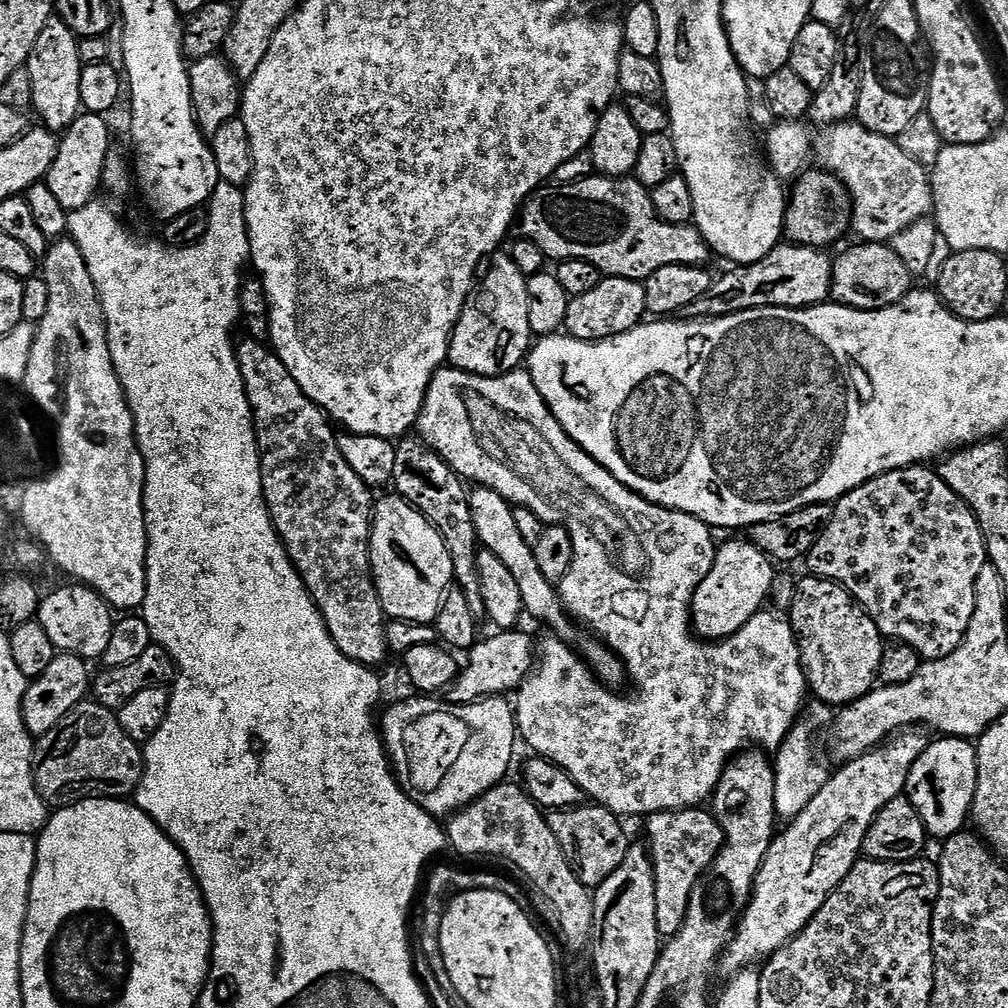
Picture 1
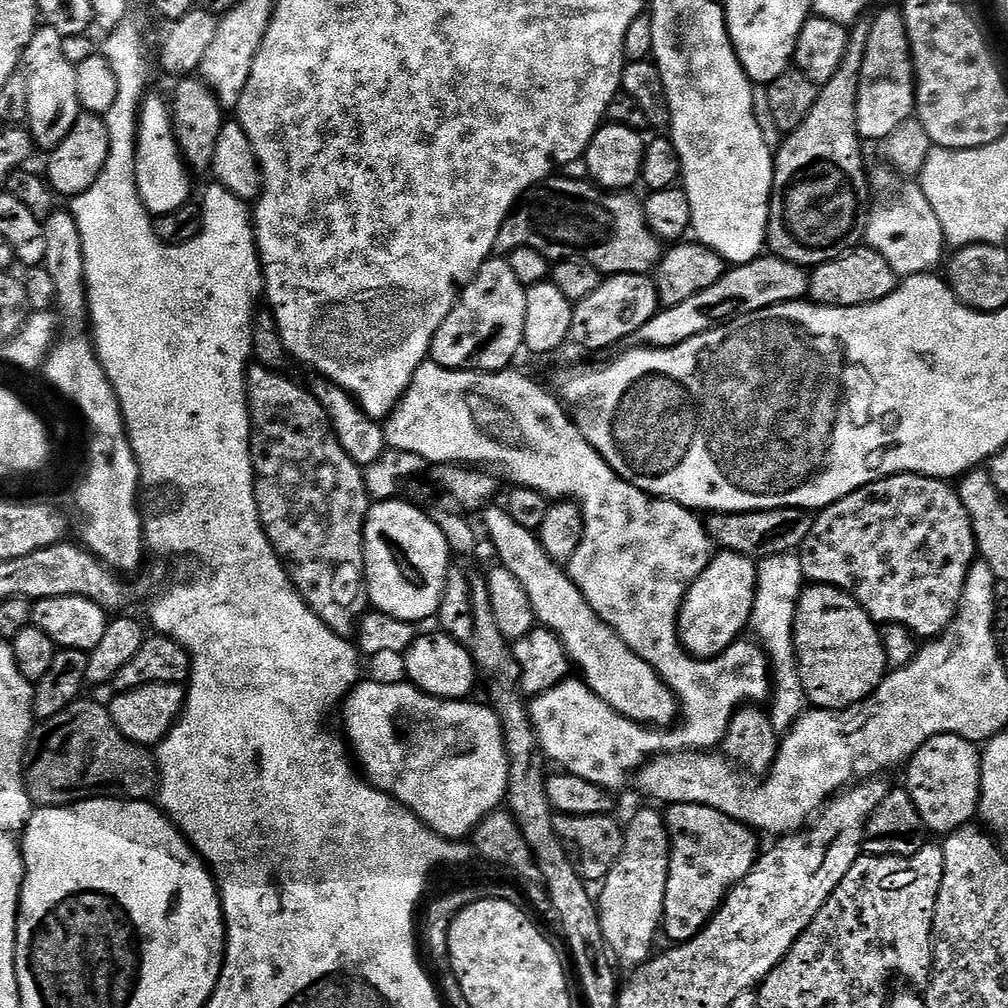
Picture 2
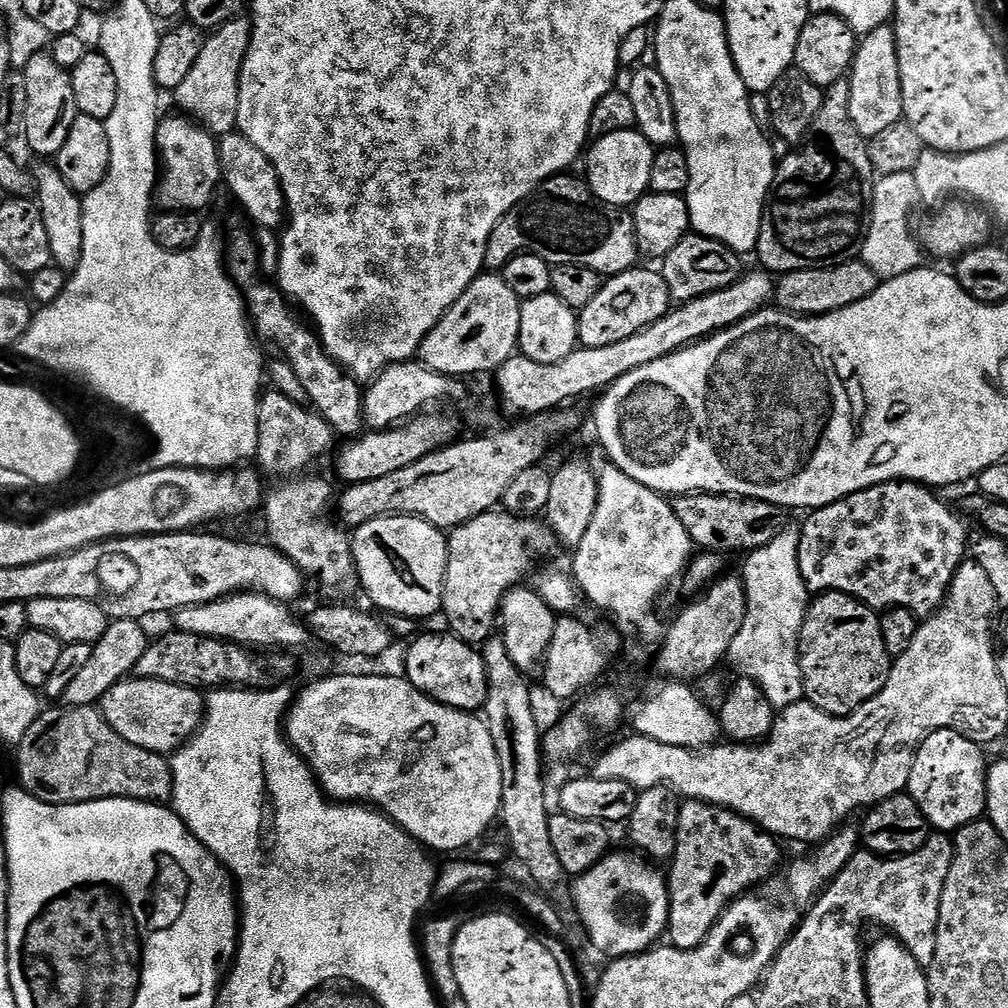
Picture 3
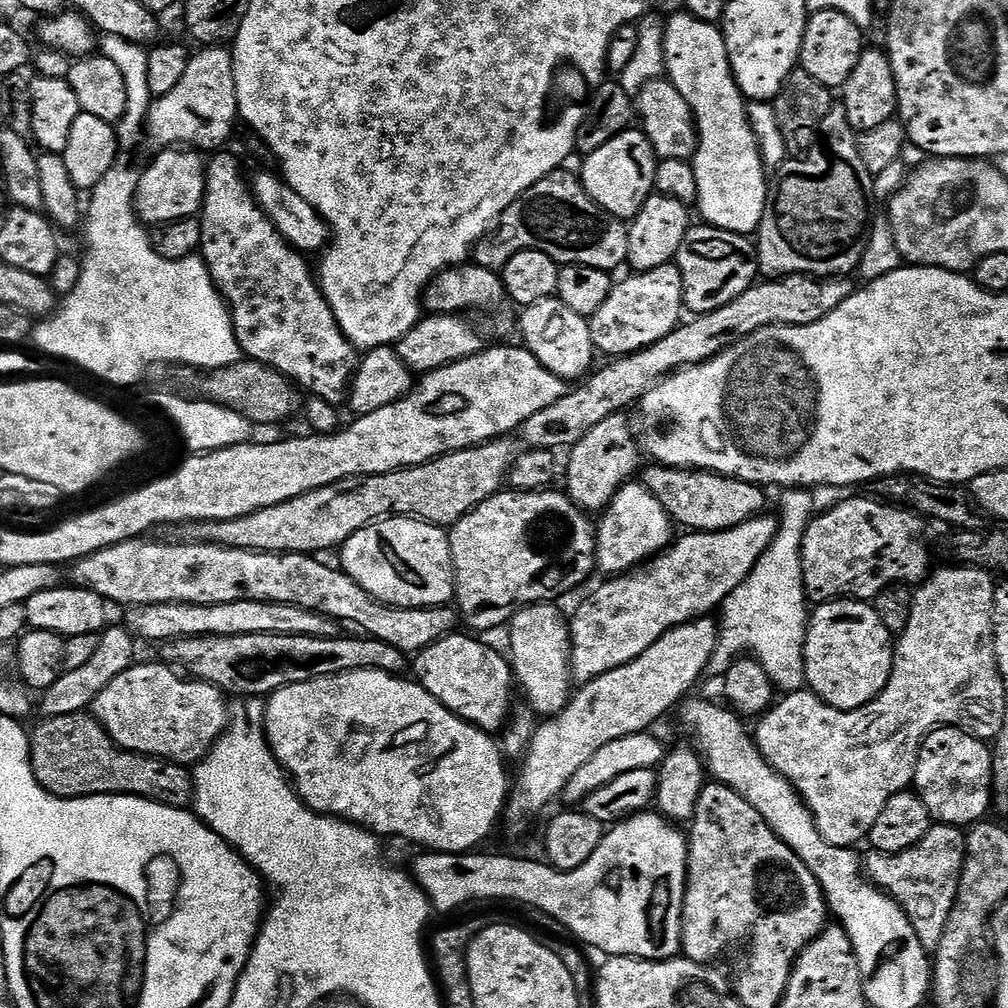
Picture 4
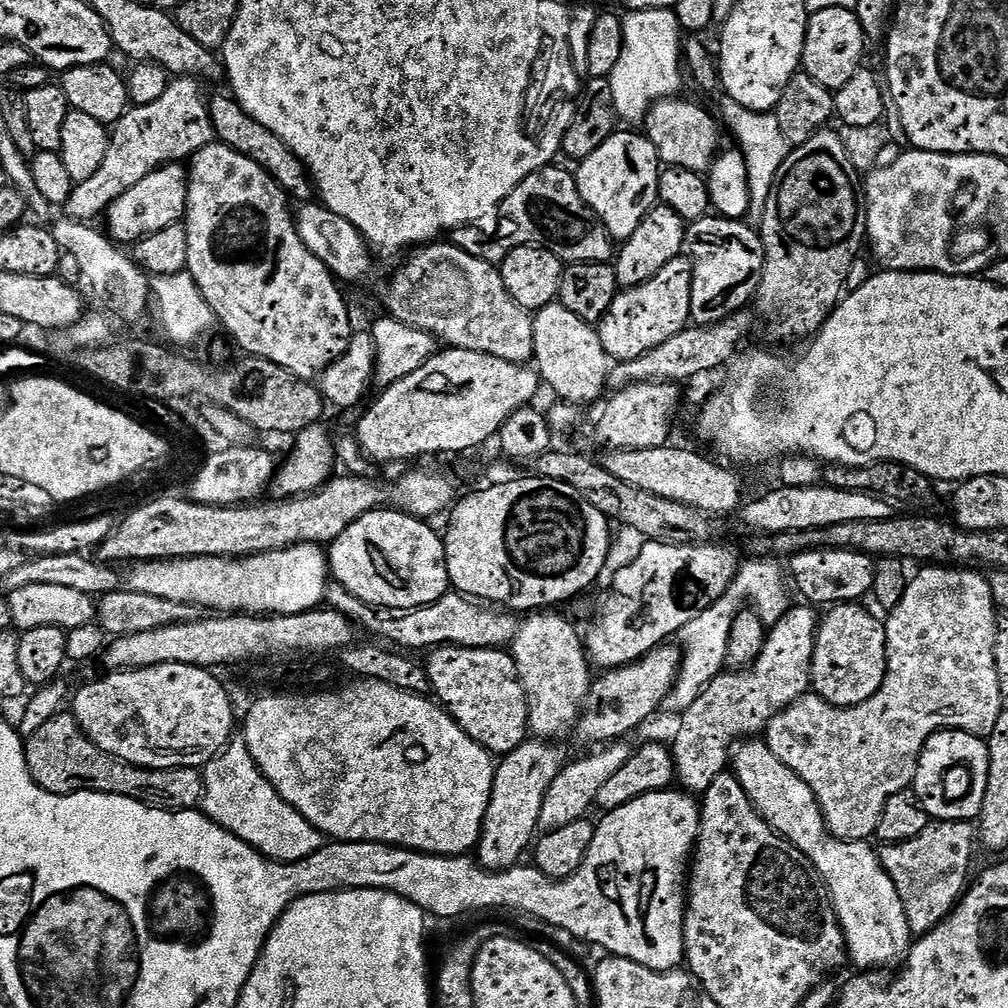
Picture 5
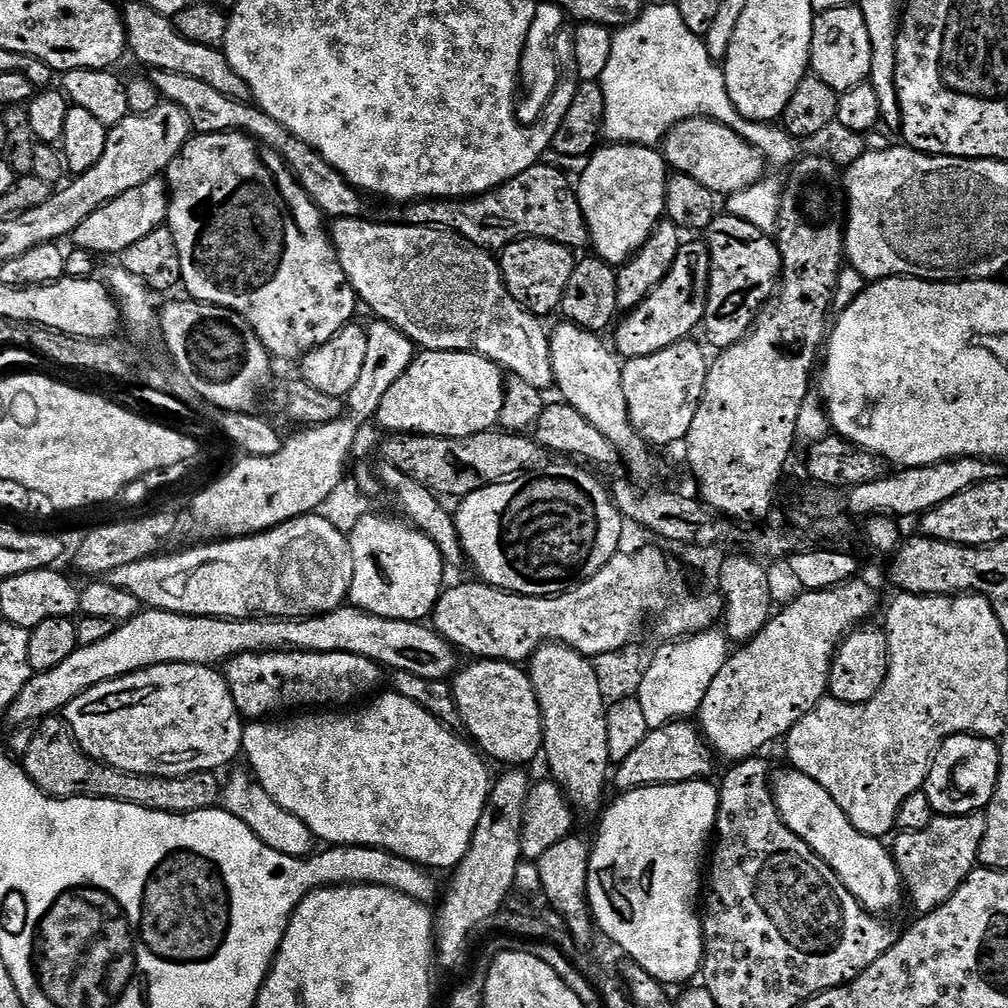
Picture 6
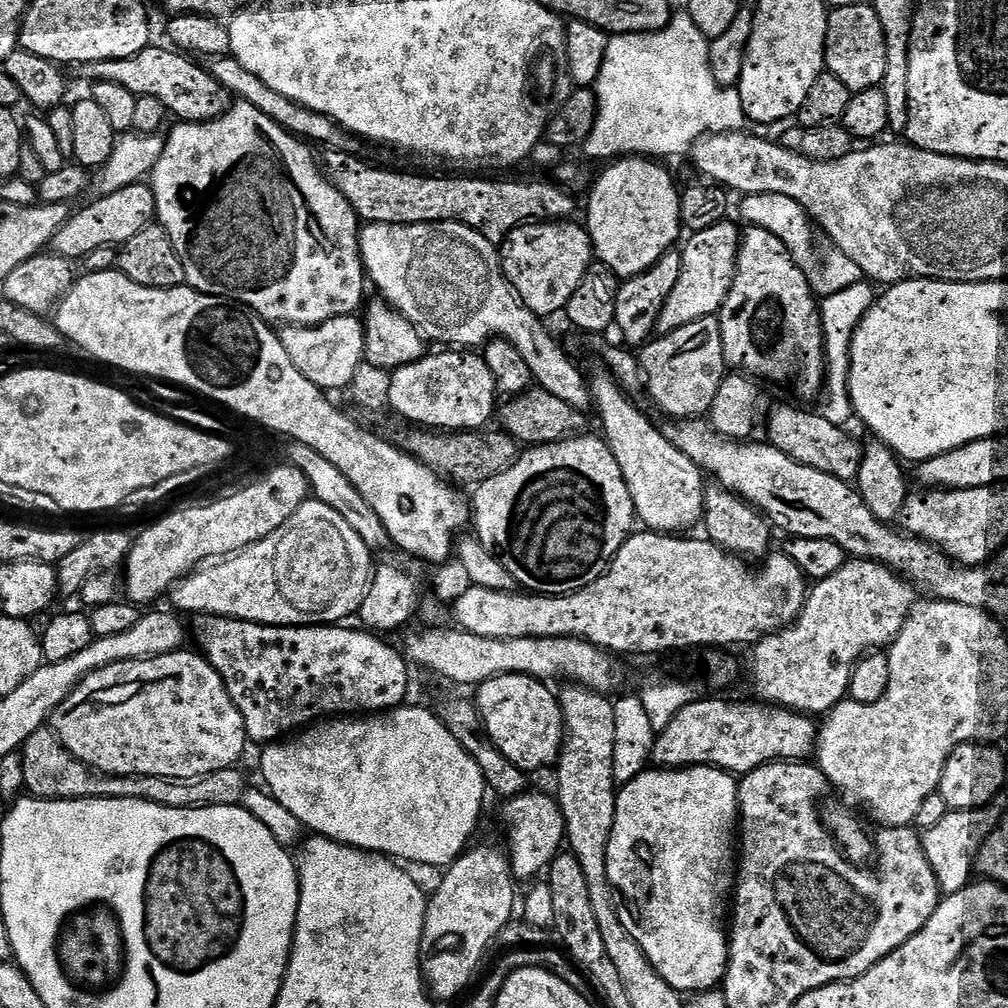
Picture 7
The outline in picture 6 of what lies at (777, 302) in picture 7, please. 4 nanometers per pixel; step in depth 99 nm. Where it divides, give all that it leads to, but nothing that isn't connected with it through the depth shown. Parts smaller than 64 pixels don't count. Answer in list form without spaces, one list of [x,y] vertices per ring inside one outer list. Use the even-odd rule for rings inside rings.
[[[729,214],[717,215],[715,222],[706,229],[706,243],[712,256],[712,277],[708,283],[708,305],[702,328],[708,331],[707,343],[712,343],[716,350],[723,350],[752,331],[761,308],[777,291],[782,279],[780,245],[758,226]]]

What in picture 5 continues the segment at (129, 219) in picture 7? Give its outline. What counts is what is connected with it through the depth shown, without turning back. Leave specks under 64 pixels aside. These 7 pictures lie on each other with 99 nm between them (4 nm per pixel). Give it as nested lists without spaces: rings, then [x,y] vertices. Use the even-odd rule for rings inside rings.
[[[183,163],[166,164],[146,174],[138,186],[126,190],[126,194],[122,194],[109,206],[106,221],[111,239],[120,246],[135,246],[150,234],[158,234],[158,230],[166,230],[166,226],[181,223],[188,211],[189,185],[190,172]]]

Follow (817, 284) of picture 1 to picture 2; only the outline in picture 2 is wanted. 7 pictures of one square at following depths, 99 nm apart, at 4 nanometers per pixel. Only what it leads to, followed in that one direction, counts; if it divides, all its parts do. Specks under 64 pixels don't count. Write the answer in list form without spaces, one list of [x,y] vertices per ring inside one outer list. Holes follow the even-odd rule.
[[[762,254],[748,264],[729,267],[714,286],[702,290],[702,294],[693,294],[686,302],[678,306],[661,307],[630,337],[632,348],[673,348],[703,332],[729,324],[743,316],[766,310],[770,306],[800,302],[808,296],[809,273],[799,264],[791,264],[771,254]]]

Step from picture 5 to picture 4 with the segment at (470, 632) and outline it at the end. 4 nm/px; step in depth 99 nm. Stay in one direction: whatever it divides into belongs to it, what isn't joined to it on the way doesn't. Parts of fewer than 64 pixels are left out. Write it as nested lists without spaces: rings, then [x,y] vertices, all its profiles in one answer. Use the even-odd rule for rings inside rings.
[[[137,538],[103,548],[71,565],[71,583],[78,588],[91,588],[109,605],[124,604],[128,608],[150,606],[152,604],[222,604],[258,600],[262,603],[293,604],[311,612],[320,612],[345,625],[353,624],[353,629],[373,640],[390,642],[394,650],[415,654],[428,648],[444,636],[451,636],[458,628],[458,612],[455,607],[443,608],[395,608],[376,600],[369,592],[362,590],[354,578],[350,578],[339,567],[331,568],[323,564],[323,559],[303,552],[252,552],[250,549],[224,547],[220,544],[191,543],[155,544],[152,538]]]

